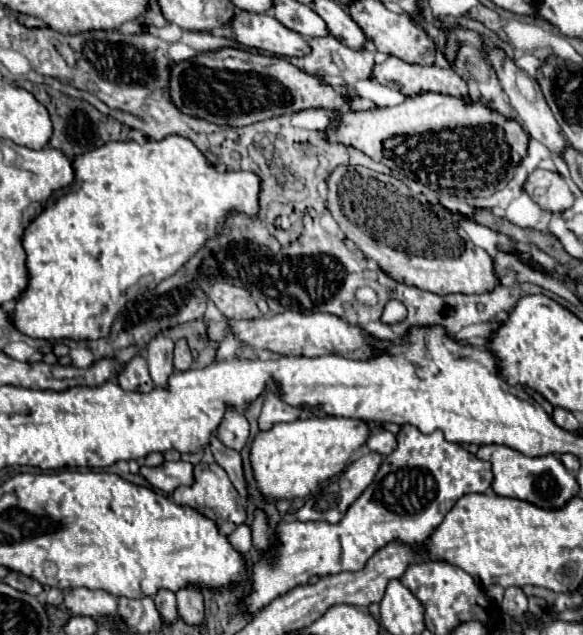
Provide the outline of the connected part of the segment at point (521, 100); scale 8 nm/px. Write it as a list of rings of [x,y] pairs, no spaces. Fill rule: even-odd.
[[[485,45],[485,49],[487,49],[487,57],[489,57],[489,61],[491,61],[491,65],[493,65],[495,73],[497,73],[497,79],[499,79],[503,91],[505,91],[507,97],[509,97],[511,107],[517,111],[517,117],[521,119],[521,123],[525,125],[525,129],[529,131],[529,135],[531,135],[535,141],[543,143],[553,155],[563,157],[565,147],[567,147],[565,133],[561,131],[557,119],[553,117],[551,109],[547,107],[547,101],[543,99],[543,93],[541,93],[537,81],[533,81],[525,71],[521,71],[519,67],[515,67],[513,59],[507,59],[507,55],[505,55],[501,49],[489,47],[489,45]]]

